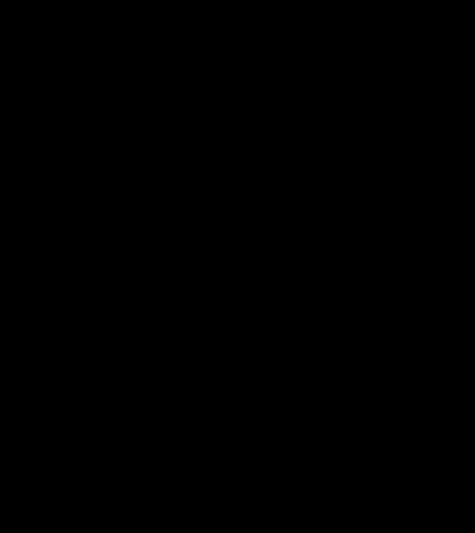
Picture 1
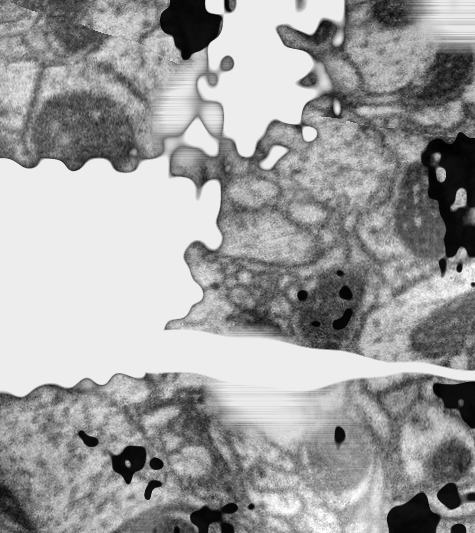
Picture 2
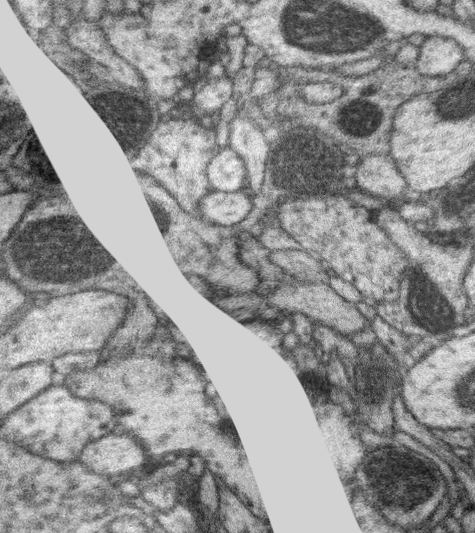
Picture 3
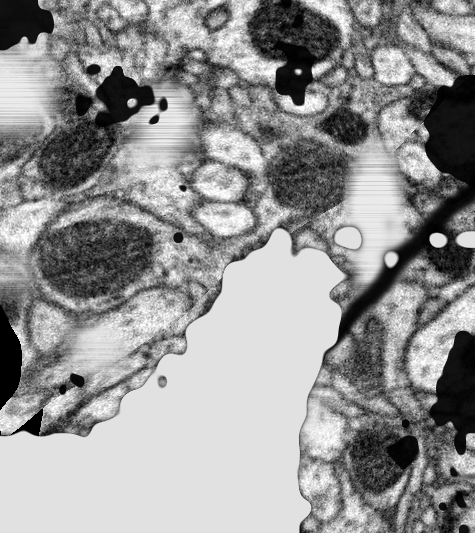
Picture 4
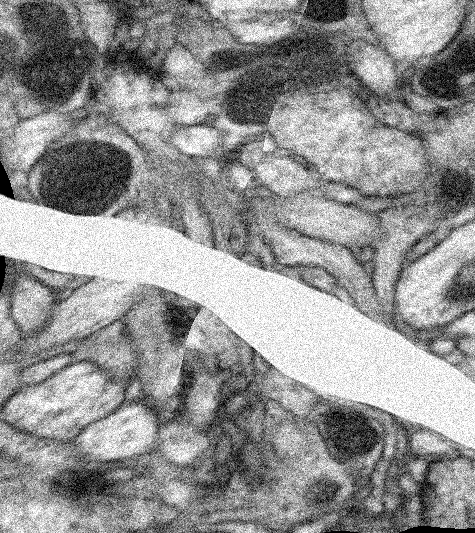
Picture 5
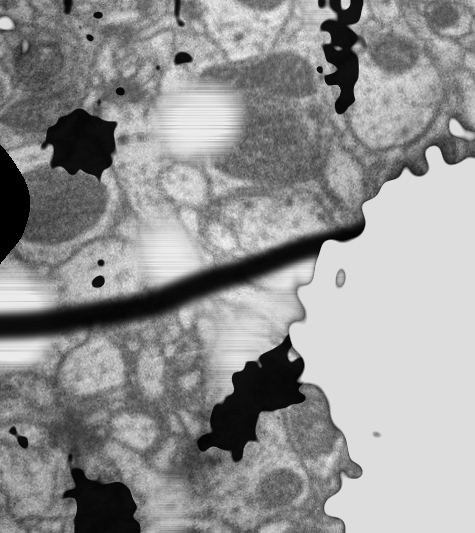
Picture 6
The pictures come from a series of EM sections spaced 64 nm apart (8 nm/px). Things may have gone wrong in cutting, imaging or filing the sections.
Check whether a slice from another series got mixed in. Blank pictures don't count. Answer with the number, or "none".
none

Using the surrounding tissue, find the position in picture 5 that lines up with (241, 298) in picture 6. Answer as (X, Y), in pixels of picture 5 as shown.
(312, 257)

